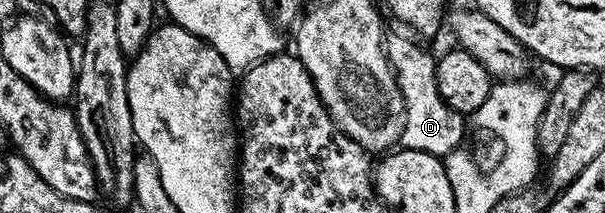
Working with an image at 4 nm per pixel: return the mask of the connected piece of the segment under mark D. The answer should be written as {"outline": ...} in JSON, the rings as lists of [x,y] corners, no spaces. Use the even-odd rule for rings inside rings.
{"outline":[[[392,32],[385,36],[385,53],[403,95],[404,129],[399,144],[405,149],[445,157],[463,144],[465,118],[463,114],[449,108],[438,95],[435,56],[432,57],[420,47],[421,42],[417,38],[407,36]]]}

